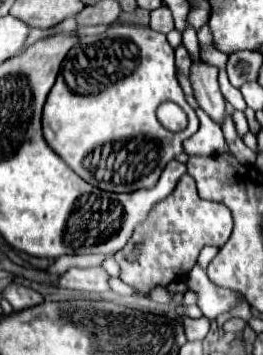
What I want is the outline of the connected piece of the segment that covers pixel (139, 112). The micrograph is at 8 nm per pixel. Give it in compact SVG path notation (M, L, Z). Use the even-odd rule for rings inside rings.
M111 25L105 33L101 35L91 35L91 37L81 37L79 43L67 53L67 57L63 59L61 63L61 69L59 69L59 75L57 75L57 81L45 101L45 107L43 107L43 137L47 139L47 145L61 155L61 159L87 183L103 189L103 191L113 191L113 193L131 193L131 191L137 191L137 189L149 189L157 183L161 171L165 169L165 165L179 153L183 153L183 141L189 139L195 131L199 129L199 119L193 111L193 107L185 101L185 95L183 95L183 89L177 81L177 75L175 75L175 55L173 55L173 49L171 45L167 43L165 35L163 33L157 33L149 27L135 27L135 25ZM163 101L173 101L177 103L185 113L187 113L187 127L183 131L177 131L177 133L171 133L169 129L165 129L157 117L155 117L155 111L157 107L163 103Z

